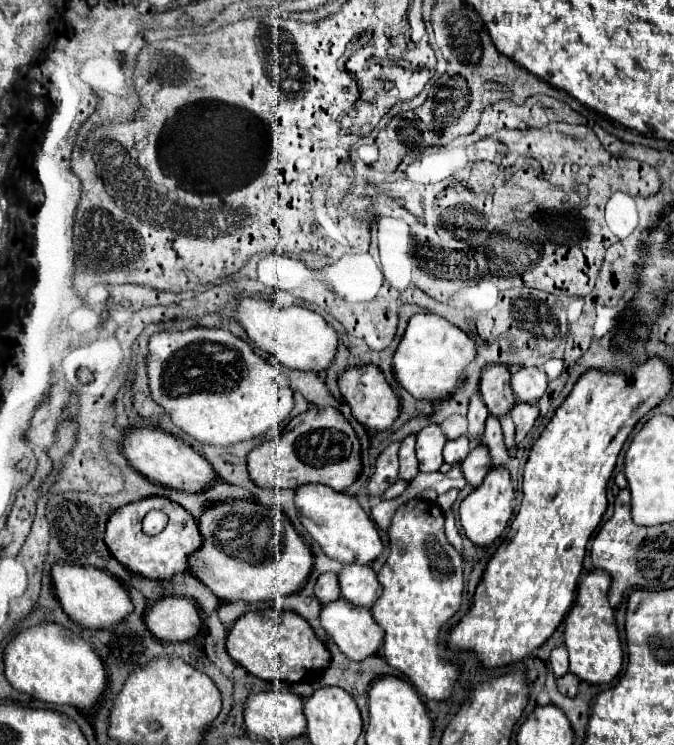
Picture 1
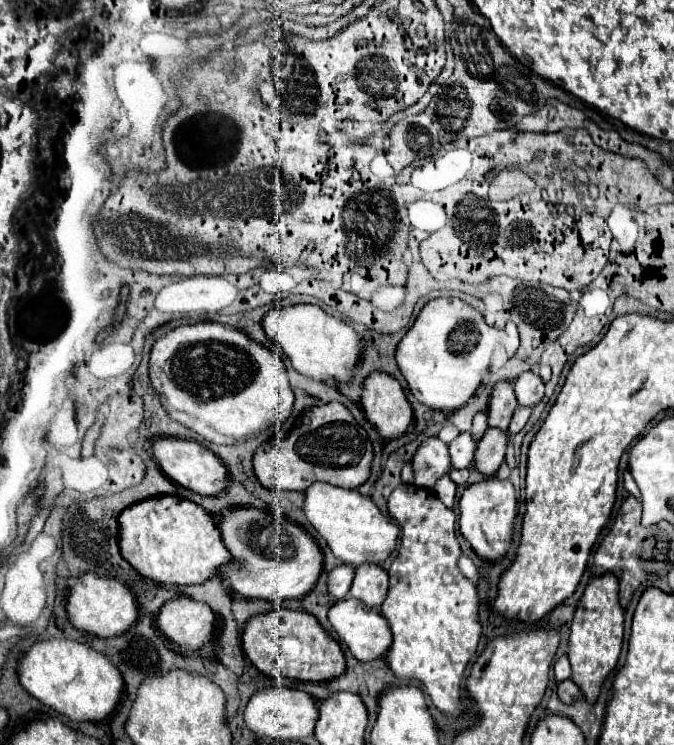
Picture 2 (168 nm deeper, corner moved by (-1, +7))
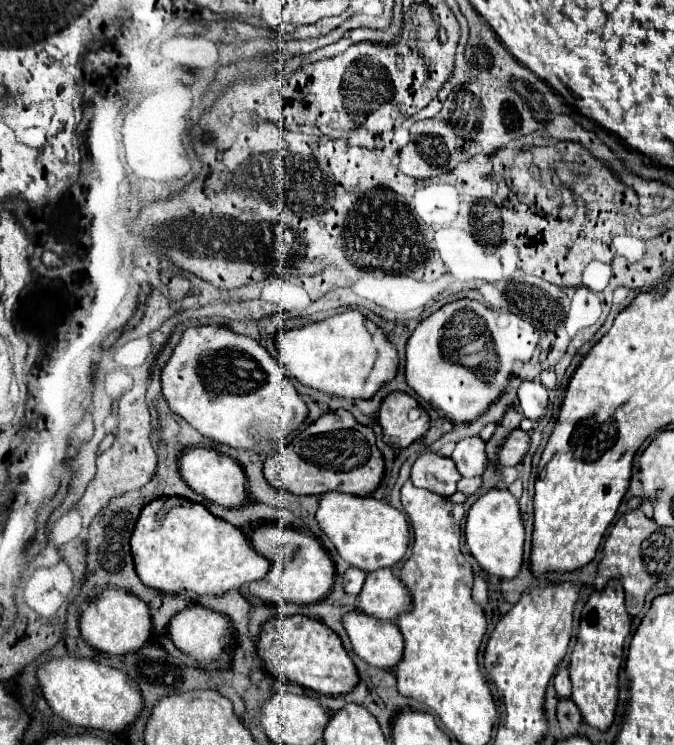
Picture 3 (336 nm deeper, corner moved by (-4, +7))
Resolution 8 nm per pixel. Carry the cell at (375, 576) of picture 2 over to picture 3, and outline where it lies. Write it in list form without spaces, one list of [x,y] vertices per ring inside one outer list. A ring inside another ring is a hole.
[[[378,569],[374,573],[368,573],[364,589],[358,595],[358,609],[368,613],[370,617],[376,619],[390,619],[396,621],[398,615],[406,613],[408,609],[412,609],[412,599],[410,599],[410,591],[406,589],[404,583],[398,581],[398,577],[394,577],[392,569]]]

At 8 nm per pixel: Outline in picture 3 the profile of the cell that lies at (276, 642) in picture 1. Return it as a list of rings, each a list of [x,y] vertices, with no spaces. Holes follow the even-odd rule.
[[[304,615],[270,619],[264,625],[258,641],[258,655],[264,659],[266,667],[272,673],[330,697],[348,693],[348,689],[352,689],[352,685],[356,685],[356,681],[360,679],[340,637],[322,621]]]

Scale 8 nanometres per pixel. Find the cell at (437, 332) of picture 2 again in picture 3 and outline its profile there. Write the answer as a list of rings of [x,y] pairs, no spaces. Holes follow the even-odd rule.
[[[458,299],[424,319],[408,339],[406,381],[424,401],[428,401],[434,409],[440,409],[444,417],[452,423],[472,423],[480,415],[484,415],[492,403],[500,399],[512,375],[514,363],[528,363],[536,345],[538,331],[518,315],[510,311],[492,311],[472,299]],[[478,349],[490,349],[496,355],[500,355],[500,359],[472,359],[472,355],[478,353]]]

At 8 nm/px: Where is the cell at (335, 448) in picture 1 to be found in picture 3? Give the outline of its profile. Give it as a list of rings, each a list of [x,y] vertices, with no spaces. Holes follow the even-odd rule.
[[[338,409],[322,415],[296,435],[286,447],[264,463],[270,485],[294,495],[324,495],[330,491],[350,495],[372,495],[384,477],[384,459],[376,447],[374,431],[360,425],[350,411]]]

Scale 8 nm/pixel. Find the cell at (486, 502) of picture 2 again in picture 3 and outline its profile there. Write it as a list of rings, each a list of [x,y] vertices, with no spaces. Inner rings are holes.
[[[490,489],[470,507],[464,535],[470,553],[488,575],[496,575],[500,579],[514,579],[518,575],[522,567],[524,523],[520,517],[518,501],[510,495],[508,489]]]

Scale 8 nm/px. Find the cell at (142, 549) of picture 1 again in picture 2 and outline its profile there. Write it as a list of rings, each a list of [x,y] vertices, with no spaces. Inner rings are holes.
[[[155,495],[139,503],[129,505],[119,515],[119,549],[123,559],[143,577],[165,585],[193,585],[203,583],[217,575],[217,569],[231,561],[231,553],[225,549],[221,535],[215,527],[211,513],[197,503],[177,495]]]

